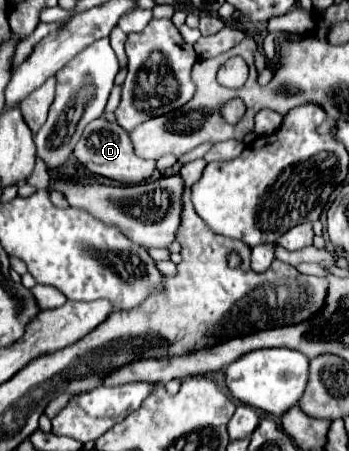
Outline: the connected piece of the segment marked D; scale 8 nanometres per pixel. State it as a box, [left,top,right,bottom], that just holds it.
[73,117,155,185]

